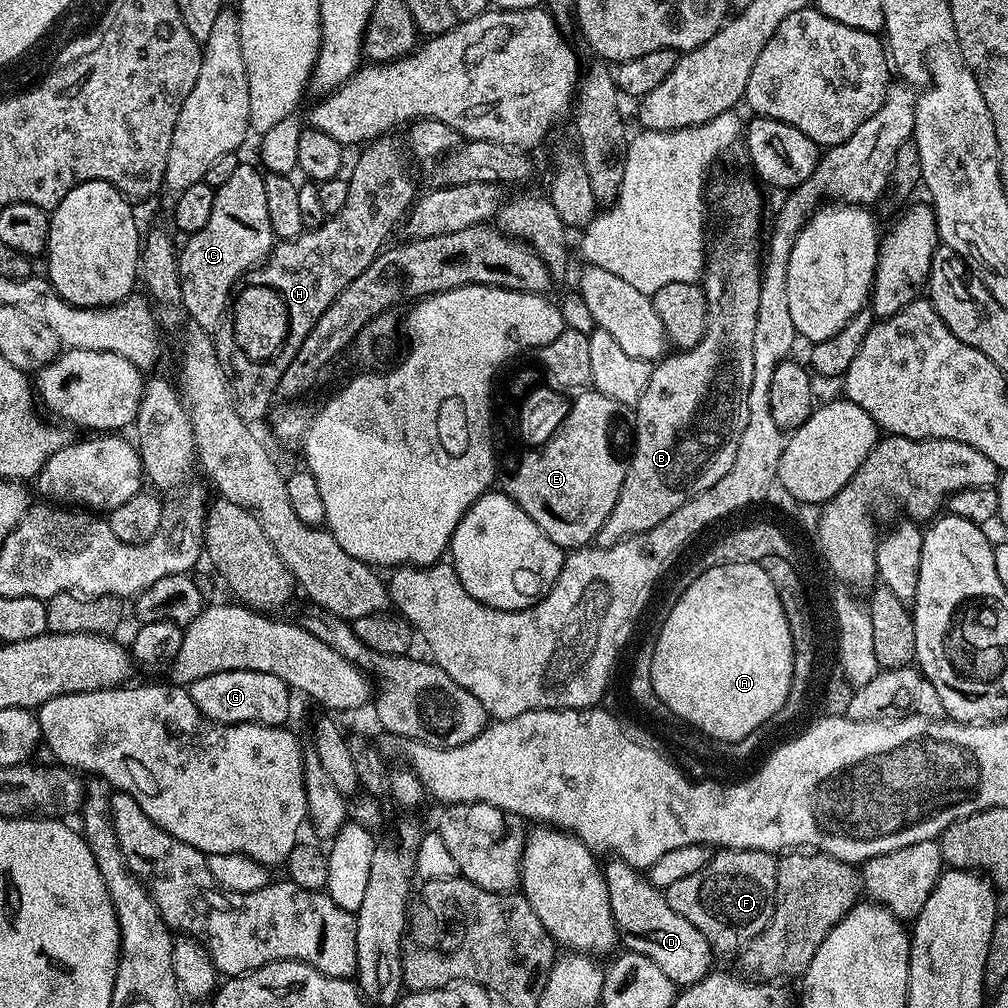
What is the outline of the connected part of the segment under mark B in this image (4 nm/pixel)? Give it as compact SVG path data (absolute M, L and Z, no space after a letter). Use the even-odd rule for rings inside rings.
M732 180L720 196L724 211L724 228L728 231L728 244L716 244L707 249L702 273L702 287L706 298L706 330L698 346L667 355L653 367L650 382L642 398L634 406L636 412L636 449L632 464L625 471L622 490L610 518L596 531L595 543L609 548L627 536L637 536L658 526L678 506L690 502L698 494L710 490L734 466L742 430L750 418L750 382L754 382L754 330L758 326L758 294L762 275L762 240L760 242L760 215L764 200L748 180Z

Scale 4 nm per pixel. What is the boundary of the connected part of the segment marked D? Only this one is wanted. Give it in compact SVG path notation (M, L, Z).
M619 858L609 861L609 864L603 865L604 877L616 931L623 947L650 958L650 962L654 962L654 966L658 966L658 970L662 970L662 974L666 974L666 978L673 980L677 986L697 984L706 978L714 968L714 953L702 930L698 930L698 926L690 926L690 922L686 922L686 918L670 906L667 895L654 887L643 871L632 868Z

